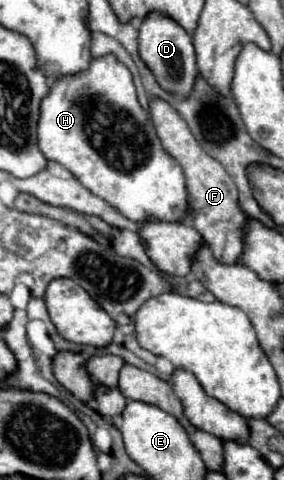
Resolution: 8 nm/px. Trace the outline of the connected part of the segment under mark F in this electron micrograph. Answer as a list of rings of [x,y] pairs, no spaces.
[[[152,96],[150,118],[154,122],[154,128],[158,132],[162,146],[184,170],[186,188],[188,188],[188,202],[196,210],[196,216],[192,218],[190,224],[212,246],[214,256],[220,262],[236,264],[242,254],[242,236],[244,236],[244,224],[246,224],[248,216],[238,206],[238,190],[234,186],[234,180],[226,174],[224,166],[218,160],[210,158],[202,150],[202,146],[198,146],[198,140],[190,134],[186,120],[166,100]]]

